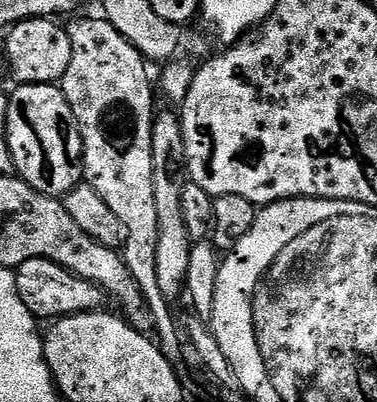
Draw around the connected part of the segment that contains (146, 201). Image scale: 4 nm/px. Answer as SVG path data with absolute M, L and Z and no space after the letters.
M105 18L97 19L98 20L71 19L69 21L69 23L71 22L71 24L68 24L68 31L70 34L70 41L72 42L72 62L68 62L68 70L60 82L60 87L63 94L66 96L68 106L76 118L78 129L82 135L82 171L84 173L85 183L90 184L92 190L96 190L96 194L100 194L100 198L104 198L104 206L108 206L108 210L110 210L116 217L118 229L120 230L119 245L122 251L122 257L129 270L131 270L133 278L136 279L137 285L140 286L141 293L144 294L146 306L152 314L154 322L153 333L158 349L161 350L161 354L164 355L165 361L172 366L181 383L186 386L189 385L190 380L190 372L184 356L184 350L186 351L186 348L184 344L183 346L180 344L180 338L182 339L182 336L179 327L177 330L174 318L170 312L168 306L168 304L170 304L169 299L160 290L159 282L156 279L156 246L159 244L159 232L158 219L156 218L156 194L152 190L152 182L154 181L154 171L152 170L152 130L154 129L154 118L156 115L156 107L154 108L154 96L156 100L156 92L152 87L152 76L150 80L149 74L146 73L146 67L148 67L146 57L139 54L136 50L136 46L132 46L132 42L125 40L124 37L122 37L121 34L119 34L119 32L107 22L107 20L105 20Z

